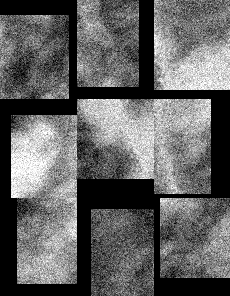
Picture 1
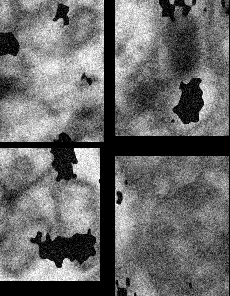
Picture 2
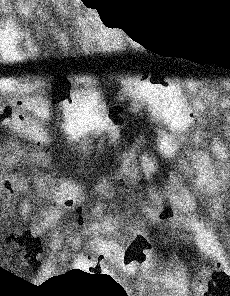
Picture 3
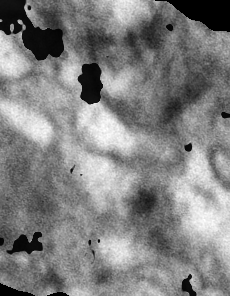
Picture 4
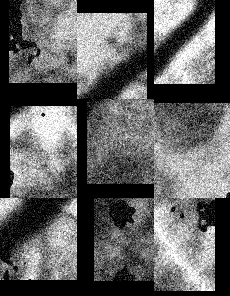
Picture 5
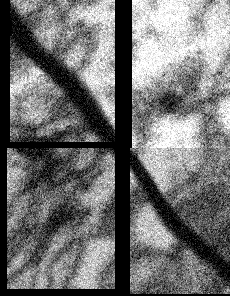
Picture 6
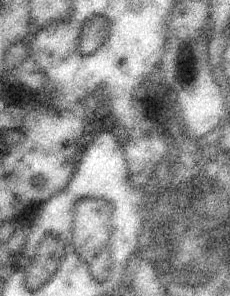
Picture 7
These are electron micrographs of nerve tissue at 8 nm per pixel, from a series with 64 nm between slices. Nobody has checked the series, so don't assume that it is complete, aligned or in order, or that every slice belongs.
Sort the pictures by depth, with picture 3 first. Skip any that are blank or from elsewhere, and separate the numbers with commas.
3, 1, 5, 6, 4, 7, 2

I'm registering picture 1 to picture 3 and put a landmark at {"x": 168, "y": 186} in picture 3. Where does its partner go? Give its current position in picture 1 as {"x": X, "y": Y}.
{"x": 24, "y": 219}

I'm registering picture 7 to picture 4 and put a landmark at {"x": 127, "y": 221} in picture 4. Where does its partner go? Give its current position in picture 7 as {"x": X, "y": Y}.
{"x": 178, "y": 110}

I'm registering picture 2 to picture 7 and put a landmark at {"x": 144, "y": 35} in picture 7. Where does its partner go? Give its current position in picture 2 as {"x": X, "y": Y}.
{"x": 142, "y": 23}

